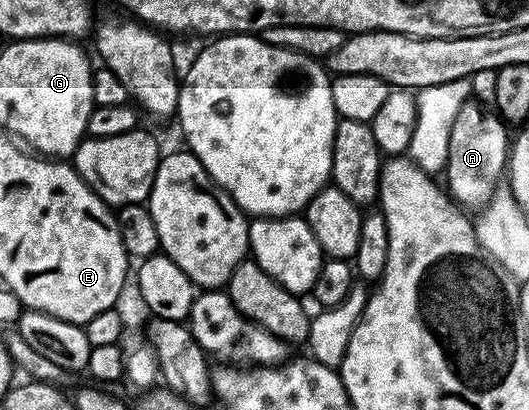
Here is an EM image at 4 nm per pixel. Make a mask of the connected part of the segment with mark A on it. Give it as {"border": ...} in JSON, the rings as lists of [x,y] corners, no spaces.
{"border":[[[476,101],[462,105],[449,136],[449,159],[444,170],[445,177],[448,177],[448,183],[446,182],[448,191],[461,206],[468,205],[480,209],[497,192],[500,175],[502,173],[503,176],[509,160],[510,135],[509,132],[506,133],[505,128],[507,129],[505,122],[491,108],[486,109]]]}

